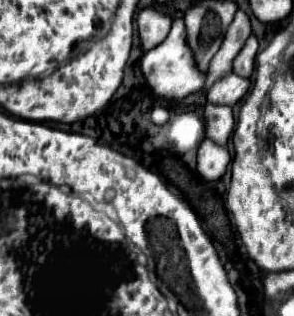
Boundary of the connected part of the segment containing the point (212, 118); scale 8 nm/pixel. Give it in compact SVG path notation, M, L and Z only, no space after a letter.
M208 105L204 107L204 121L206 121L206 137L216 145L226 145L228 137L234 129L234 117L230 107L222 105Z

